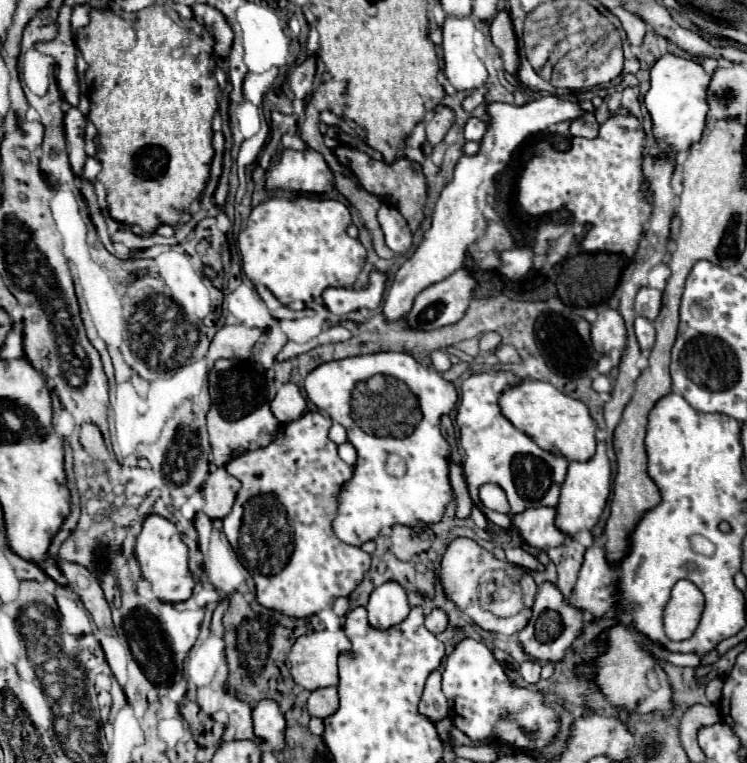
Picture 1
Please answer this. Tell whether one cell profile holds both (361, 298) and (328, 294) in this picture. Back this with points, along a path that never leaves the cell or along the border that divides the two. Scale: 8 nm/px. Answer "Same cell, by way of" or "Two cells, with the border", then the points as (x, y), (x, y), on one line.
Same cell, by way of (345, 296)

